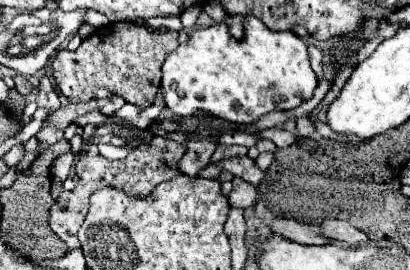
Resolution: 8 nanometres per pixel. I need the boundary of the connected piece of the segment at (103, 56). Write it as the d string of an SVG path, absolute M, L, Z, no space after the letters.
M132 21L108 23L98 29L94 35L82 41L76 51L60 49L54 57L54 79L56 89L66 95L70 101L86 101L84 91L92 87L106 87L108 91L124 97L126 103L134 103L140 109L146 109L154 103L154 97L160 87L162 63L176 51L178 31L170 29L146 29Z

